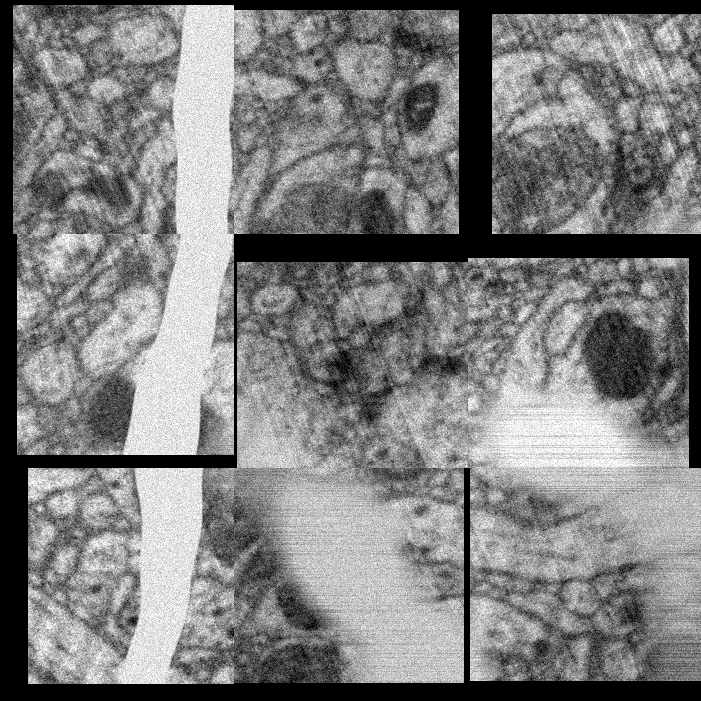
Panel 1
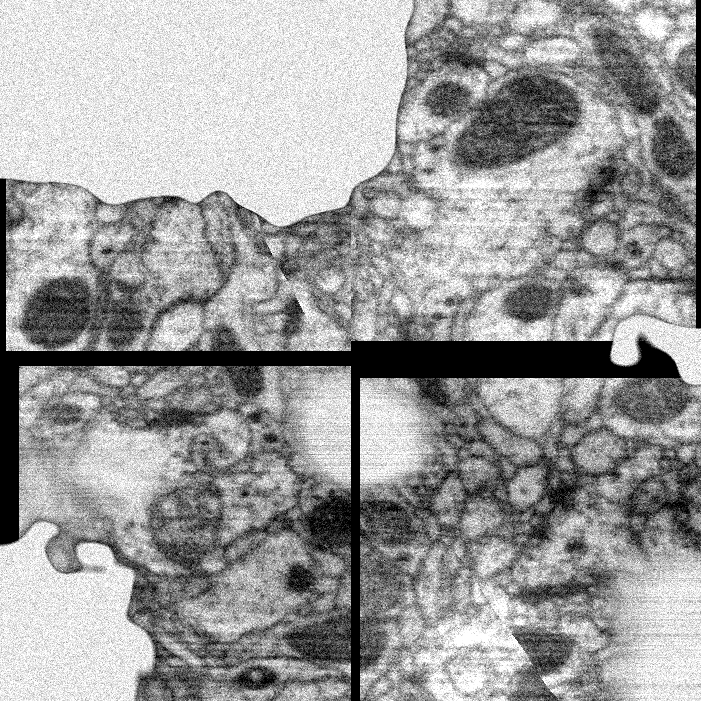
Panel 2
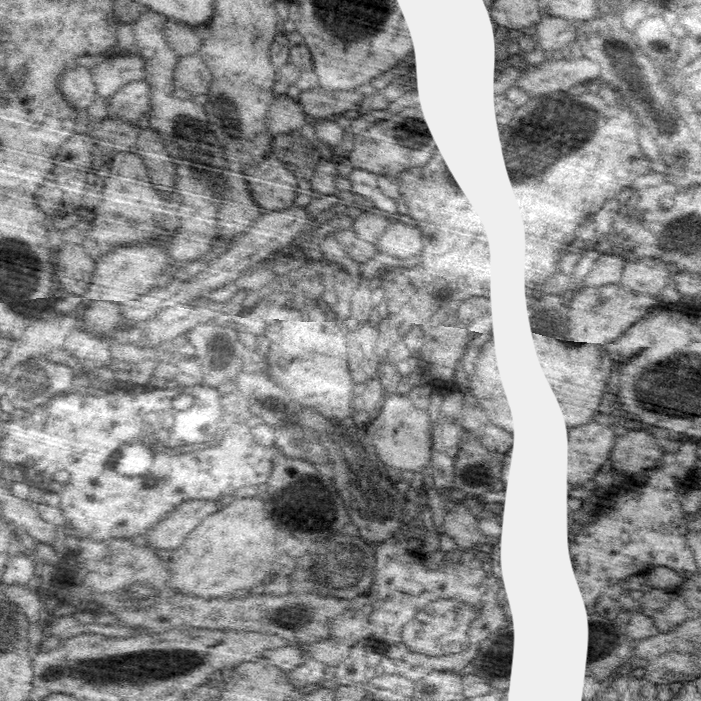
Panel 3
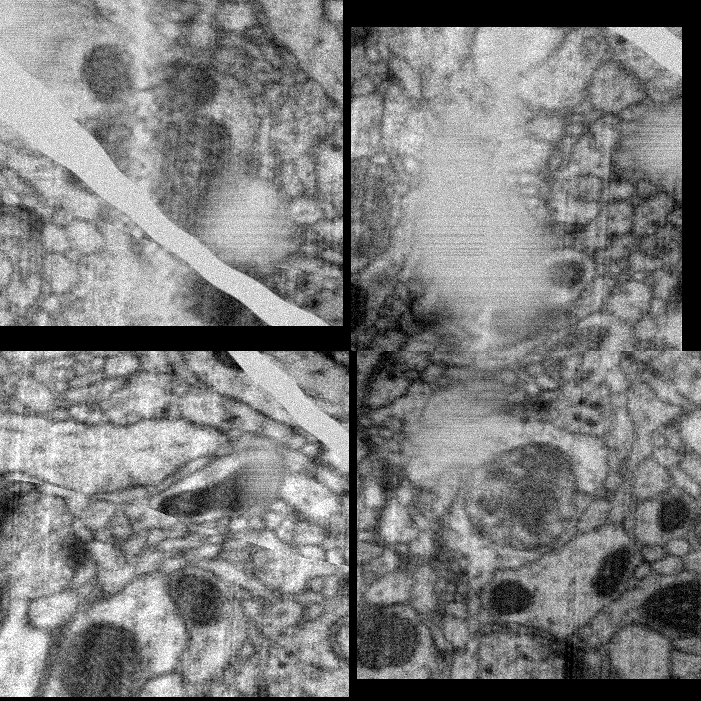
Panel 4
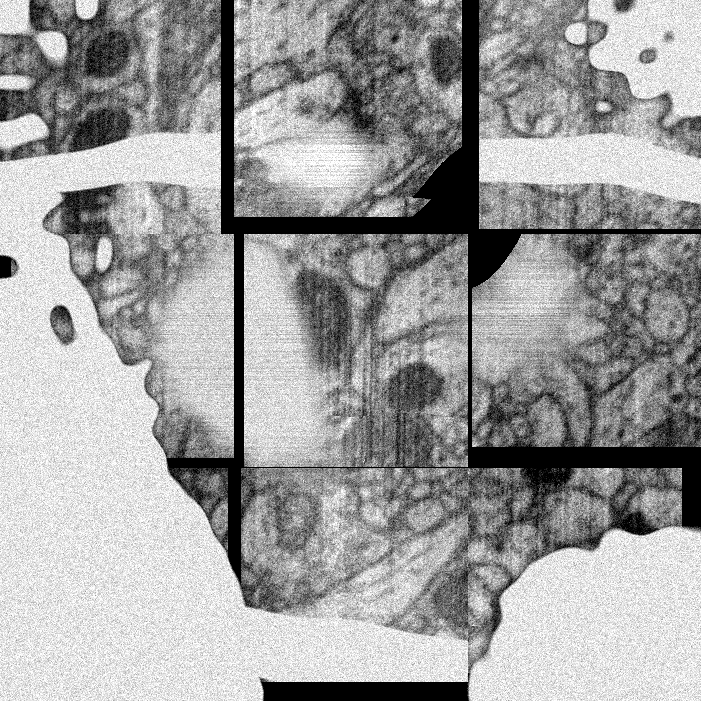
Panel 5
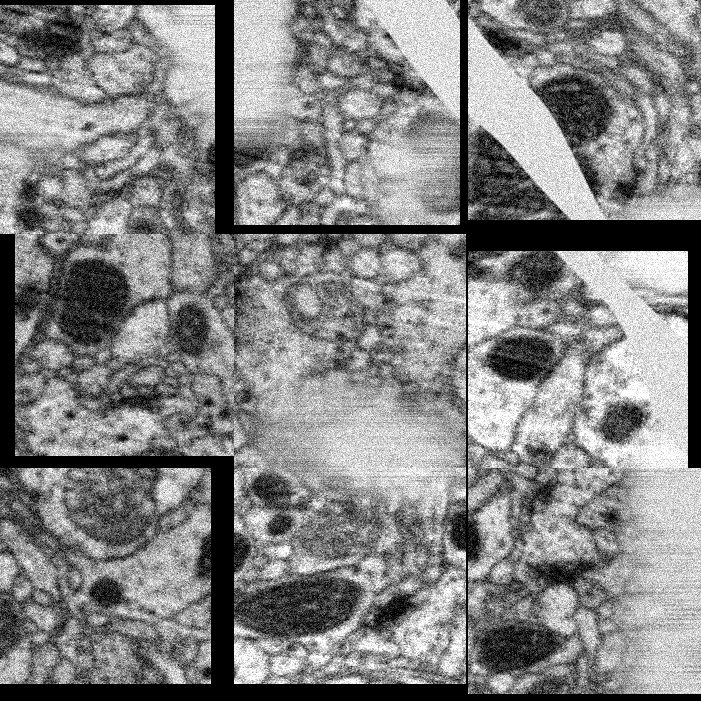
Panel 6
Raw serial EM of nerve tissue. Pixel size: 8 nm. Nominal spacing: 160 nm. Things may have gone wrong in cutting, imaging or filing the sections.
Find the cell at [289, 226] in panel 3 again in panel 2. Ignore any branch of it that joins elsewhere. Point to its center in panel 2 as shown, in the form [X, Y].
[167, 381]

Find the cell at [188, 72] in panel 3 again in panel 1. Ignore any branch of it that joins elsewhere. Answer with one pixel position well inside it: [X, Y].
[580, 597]

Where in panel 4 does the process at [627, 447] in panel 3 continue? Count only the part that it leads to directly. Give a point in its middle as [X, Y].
[612, 90]

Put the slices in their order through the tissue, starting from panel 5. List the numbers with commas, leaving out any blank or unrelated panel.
5, 1, 4, 6, 2, 3

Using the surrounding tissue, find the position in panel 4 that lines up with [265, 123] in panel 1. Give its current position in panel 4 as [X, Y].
[371, 319]

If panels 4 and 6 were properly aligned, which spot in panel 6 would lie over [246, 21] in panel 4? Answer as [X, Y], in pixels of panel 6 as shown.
[631, 44]

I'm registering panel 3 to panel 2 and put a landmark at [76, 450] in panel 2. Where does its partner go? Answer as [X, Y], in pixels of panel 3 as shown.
[28, 425]

